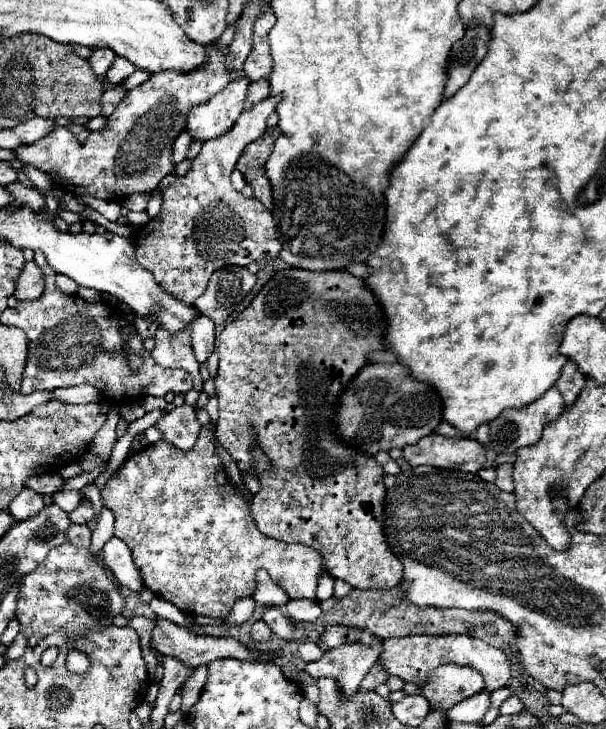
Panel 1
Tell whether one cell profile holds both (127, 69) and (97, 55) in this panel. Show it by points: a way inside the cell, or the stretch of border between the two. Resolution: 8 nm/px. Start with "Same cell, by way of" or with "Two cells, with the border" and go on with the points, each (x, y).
Two cells, with the border (105, 76), (106, 72), (109, 69), (111, 69), (112, 64), (114, 63), (114, 60), (117, 58), (117, 56)

